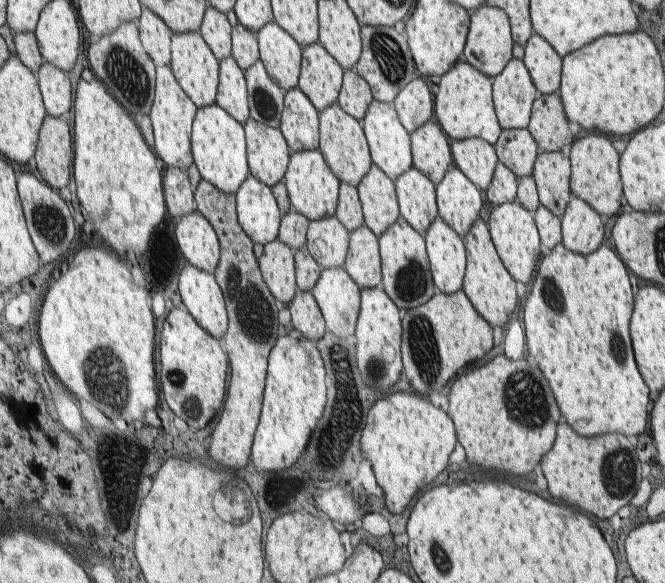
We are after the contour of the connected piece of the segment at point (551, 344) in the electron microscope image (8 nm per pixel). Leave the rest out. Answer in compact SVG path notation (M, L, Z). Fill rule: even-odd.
M560 242L547 252L538 266L524 304L525 341L530 355L549 380L562 416L582 437L619 433L637 438L648 424L648 388L636 368L629 324L632 322L632 288L625 262L602 244L594 253L574 253Z

